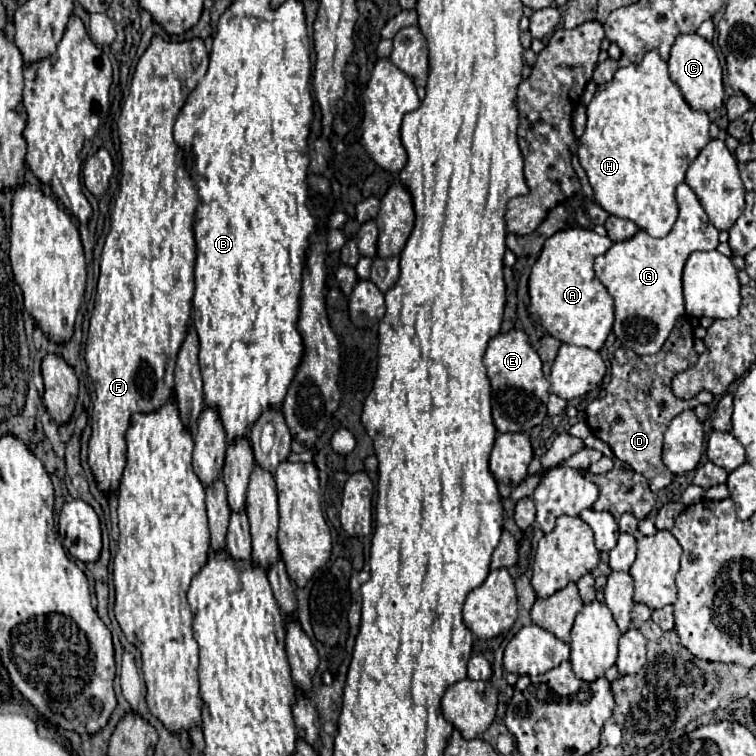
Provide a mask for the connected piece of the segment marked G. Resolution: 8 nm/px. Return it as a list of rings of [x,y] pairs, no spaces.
[[[681,183],[675,197],[679,215],[667,237],[655,239],[645,235],[645,231],[639,231],[627,241],[613,243],[605,255],[595,259],[595,275],[615,301],[613,333],[637,355],[655,355],[663,347],[677,319],[685,315],[681,271],[687,257],[693,251],[711,251],[719,245],[719,231],[711,225],[693,189],[687,183]]]

